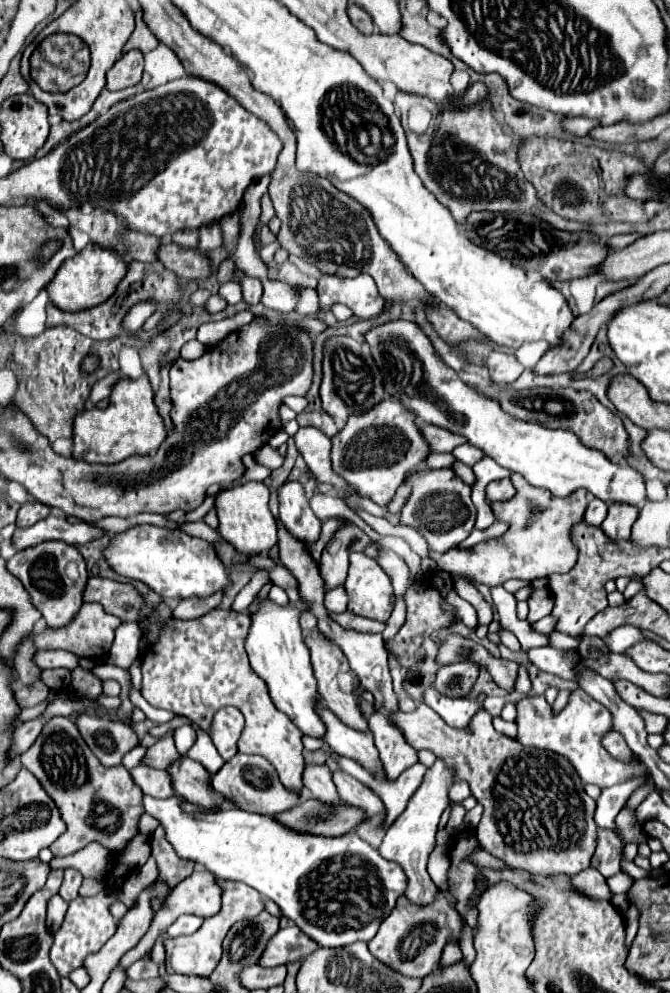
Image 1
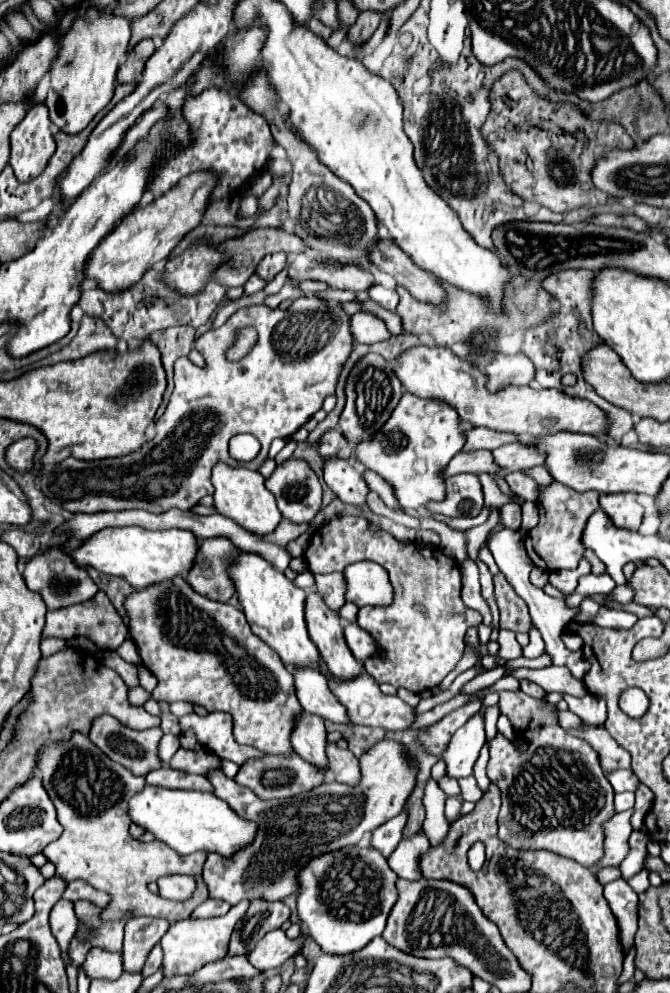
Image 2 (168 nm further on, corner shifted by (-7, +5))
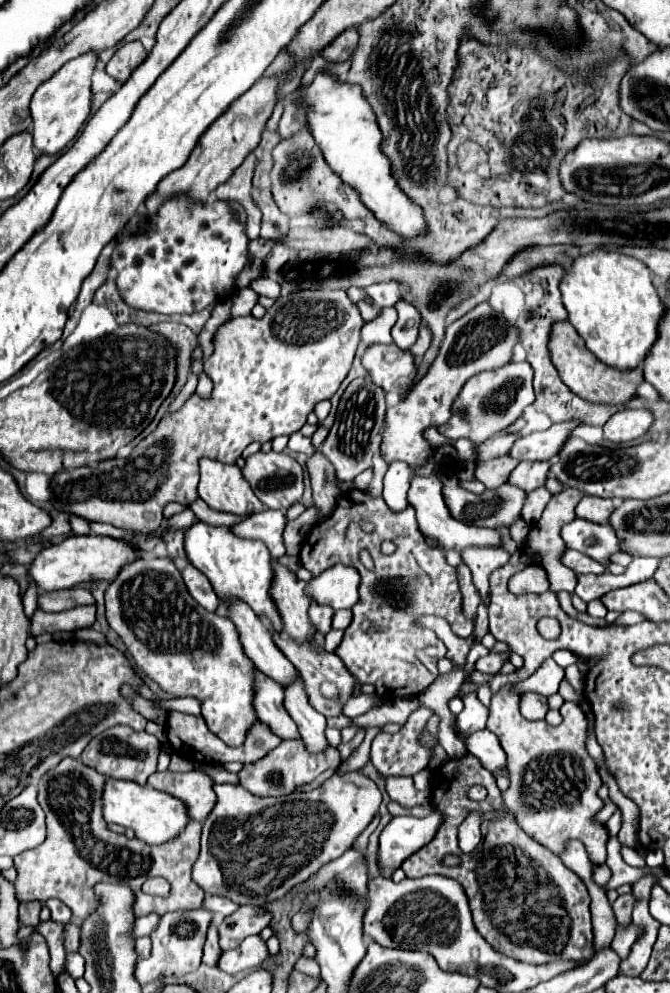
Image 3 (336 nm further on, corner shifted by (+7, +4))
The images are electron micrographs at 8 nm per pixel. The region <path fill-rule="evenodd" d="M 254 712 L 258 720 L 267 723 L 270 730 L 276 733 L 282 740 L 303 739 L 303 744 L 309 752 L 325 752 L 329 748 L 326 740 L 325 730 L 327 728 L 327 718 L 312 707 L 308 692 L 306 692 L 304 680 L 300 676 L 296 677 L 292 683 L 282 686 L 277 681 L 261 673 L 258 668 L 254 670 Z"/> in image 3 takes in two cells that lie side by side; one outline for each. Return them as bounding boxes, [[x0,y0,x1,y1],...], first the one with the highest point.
[[253,668,298,740],[283,676,329,752]]

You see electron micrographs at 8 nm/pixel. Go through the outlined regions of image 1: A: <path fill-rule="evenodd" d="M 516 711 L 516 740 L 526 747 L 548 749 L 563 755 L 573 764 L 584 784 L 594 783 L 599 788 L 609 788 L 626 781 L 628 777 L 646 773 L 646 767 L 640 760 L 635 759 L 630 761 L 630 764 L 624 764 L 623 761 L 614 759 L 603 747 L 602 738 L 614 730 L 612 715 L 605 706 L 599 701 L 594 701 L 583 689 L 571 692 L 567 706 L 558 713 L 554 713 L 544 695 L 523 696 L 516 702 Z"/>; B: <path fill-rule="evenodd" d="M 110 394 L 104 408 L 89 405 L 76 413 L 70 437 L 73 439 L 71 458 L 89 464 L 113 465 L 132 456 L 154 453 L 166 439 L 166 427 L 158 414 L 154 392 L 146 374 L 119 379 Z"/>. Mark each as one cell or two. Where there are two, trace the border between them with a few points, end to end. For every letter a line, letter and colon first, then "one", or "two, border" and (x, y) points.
A: one
B: one

